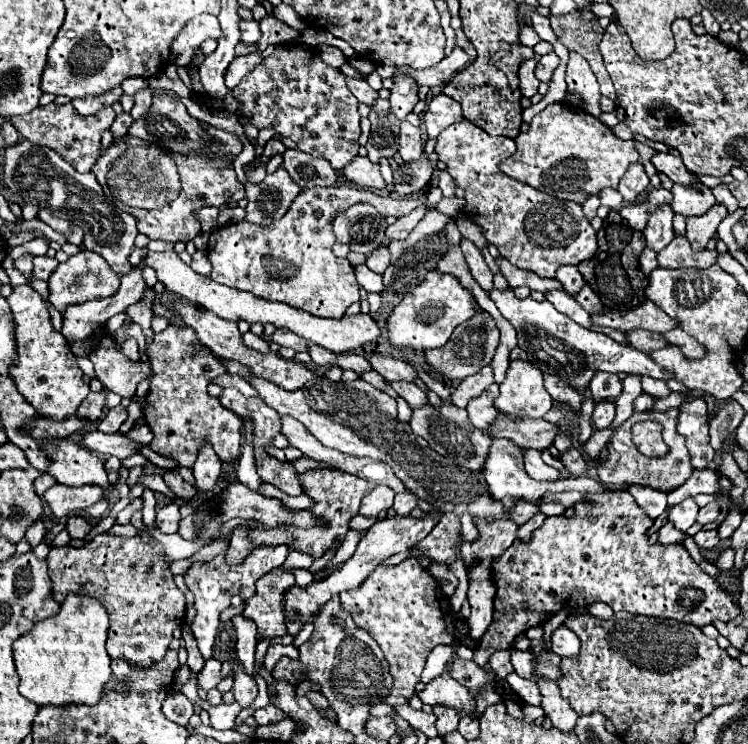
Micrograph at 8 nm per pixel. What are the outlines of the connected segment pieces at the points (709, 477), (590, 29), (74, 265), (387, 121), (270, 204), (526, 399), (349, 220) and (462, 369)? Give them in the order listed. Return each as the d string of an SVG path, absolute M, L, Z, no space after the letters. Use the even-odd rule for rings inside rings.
M706 467L706 469L694 469L692 477L682 485L678 487L676 491L668 493L668 507L676 507L680 505L684 499L688 497L694 497L698 493L706 493L706 495L714 495L718 497L718 505L720 505L720 515L716 519L716 523L720 525L726 515L730 513L730 499L726 497L724 489L718 485L718 475L716 475L716 469L714 467Z
M576 9L562 17L550 17L550 25L552 25L552 31L558 35L558 39L570 51L580 53L590 63L590 69L594 71L594 75L598 79L600 93L604 97L616 101L612 79L608 75L608 71L602 63L602 55L598 51L598 43L602 41L602 33L604 33L598 19L590 11Z
M84 249L78 255L70 257L66 263L60 263L52 271L52 275L48 279L48 301L54 305L56 311L64 313L66 307L70 307L70 305L110 297L118 291L118 287L120 287L120 277L108 267L108 263L104 263L104 257Z
M372 105L368 119L372 123L372 131L366 143L366 151L368 151L368 159L372 163L378 163L380 157L392 157L398 151L400 121L390 111L390 105L388 105L388 111L382 111L382 113L378 113L376 107Z
M278 167L274 173L266 175L266 179L258 185L246 183L246 219L258 225L268 225L278 221L288 211L290 203L300 193L300 185L296 185L288 171Z
M510 361L500 395L494 401L498 411L528 417L544 417L552 409L552 397L544 391L542 371L528 361Z
M356 203L350 209L346 209L344 213L340 213L334 219L334 235L338 239L338 243L344 243L350 247L350 251L356 253L364 253L370 255L374 249L378 249L384 241L384 231L386 231L386 219L368 203Z
M482 311L482 313L476 313L476 317L462 323L460 327L456 327L450 341L444 347L440 347L438 351L426 351L426 359L430 359L428 363L438 373L442 373L444 379L464 379L468 375L478 373L482 367L490 365L494 351L498 347L498 341L500 341L500 331L496 327L496 321L492 319L492 315ZM490 347L492 347L492 355L490 355Z

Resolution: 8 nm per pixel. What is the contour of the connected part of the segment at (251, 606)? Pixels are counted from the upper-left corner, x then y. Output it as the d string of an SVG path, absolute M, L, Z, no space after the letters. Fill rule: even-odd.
M280 567L256 583L256 595L246 601L242 615L256 623L260 639L286 635L284 595L288 589L292 589L292 585L296 585L294 575Z

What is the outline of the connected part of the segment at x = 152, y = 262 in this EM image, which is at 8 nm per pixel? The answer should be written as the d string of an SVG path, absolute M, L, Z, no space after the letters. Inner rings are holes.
M164 251L164 253L148 253L148 257L144 259L146 265L154 267L158 273L158 281L162 281L166 285L168 291L172 291L174 295L182 297L188 303L200 305L212 313L216 313L218 317L224 317L228 321L238 321L238 319L246 319L248 323L272 323L274 327L286 327L292 333L296 333L298 337L312 341L336 355L340 353L350 353L366 343L376 343L380 337L380 327L376 325L376 321L370 315L346 315L344 319L316 319L314 315L308 315L304 311L296 311L284 303L268 303L266 299L256 299L254 295L248 295L246 291L232 291L232 287L224 287L218 283L212 283L210 277L202 277L198 273L194 273L188 265L184 265L178 257L176 251Z

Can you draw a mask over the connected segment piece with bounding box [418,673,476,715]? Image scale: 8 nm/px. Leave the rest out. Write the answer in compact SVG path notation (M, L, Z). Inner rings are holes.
M442 673L440 677L432 679L424 691L418 693L420 701L424 705L448 705L448 707L454 707L458 711L464 711L464 713L470 713L470 715L476 715L474 713L474 697L472 693L462 687L460 683L452 681L450 675Z

